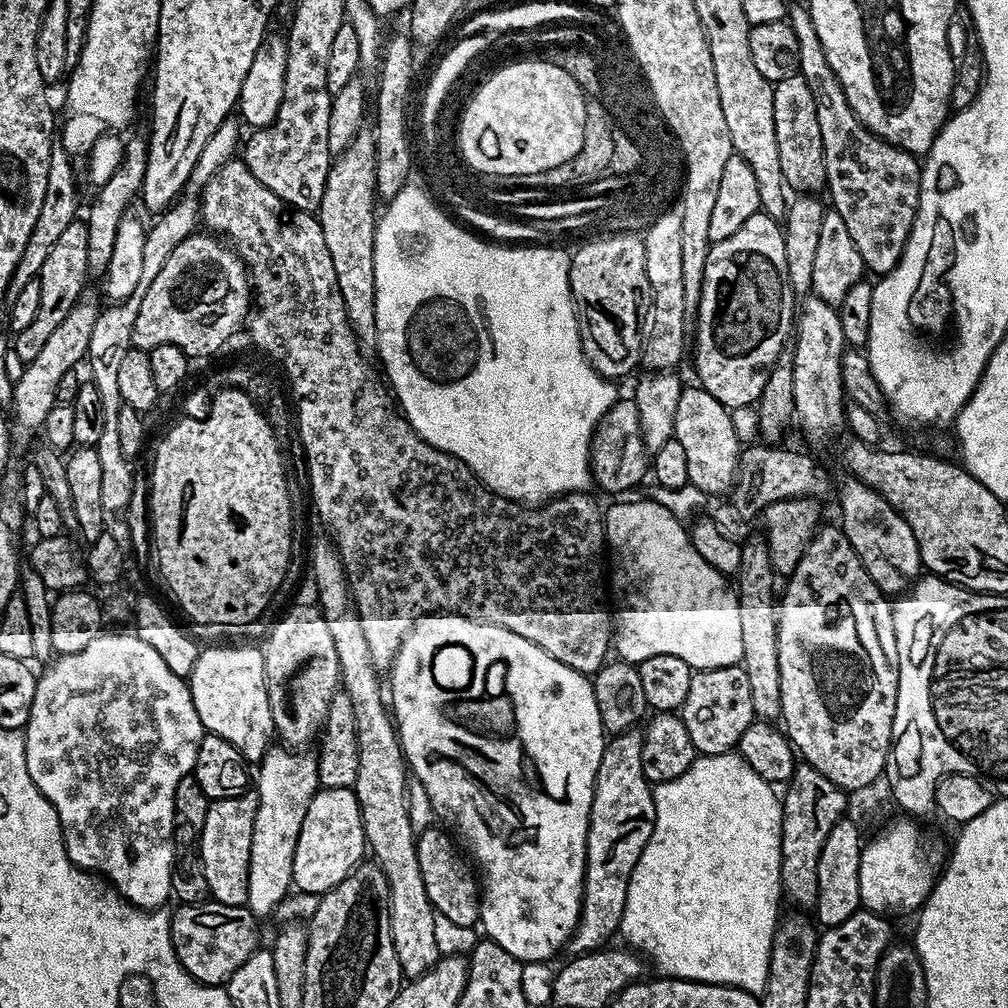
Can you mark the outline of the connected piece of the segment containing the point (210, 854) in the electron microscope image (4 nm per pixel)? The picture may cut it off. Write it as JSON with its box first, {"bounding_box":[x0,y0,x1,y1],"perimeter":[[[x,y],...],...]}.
{"bounding_box":[200,790,258,906],"perimeter":[[[252,790],[209,803],[206,826],[202,826],[200,861],[206,874],[208,895],[217,904],[244,906],[248,903],[250,842],[254,834],[254,814],[257,810],[258,796]]]}

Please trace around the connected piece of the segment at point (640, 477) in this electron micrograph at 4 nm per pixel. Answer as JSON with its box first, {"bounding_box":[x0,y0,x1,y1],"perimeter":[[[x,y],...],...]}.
{"bounding_box":[590,399,650,494],"perimeter":[[[617,399],[598,422],[596,432],[592,435],[590,467],[595,487],[600,487],[604,492],[628,494],[631,493],[628,492],[631,488],[636,488],[641,483],[640,488],[645,483],[650,472],[650,453],[642,438],[642,422],[638,418],[635,399]]]}

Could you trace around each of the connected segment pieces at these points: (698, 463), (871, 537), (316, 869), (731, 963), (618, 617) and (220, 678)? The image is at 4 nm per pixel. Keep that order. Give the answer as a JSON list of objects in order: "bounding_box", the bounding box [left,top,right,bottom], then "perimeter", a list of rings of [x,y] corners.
[{"bounding_box":[674,385,742,496],"perimeter":[[[699,385],[683,387],[674,416],[674,439],[685,451],[689,483],[709,496],[725,494],[735,485],[742,445],[733,424],[731,411]]]},{"bounding_box":[840,478,921,593],"perimeter":[[[848,478],[840,488],[840,520],[850,546],[881,592],[903,593],[921,575],[920,551],[914,530],[910,530],[906,518],[902,518],[902,514],[898,514],[876,489],[866,487],[855,478]]]},{"bounding_box":[293,788,366,894],"perimeter":[[[320,788],[310,802],[310,810],[306,810],[306,818],[302,818],[302,830],[298,834],[298,846],[294,850],[293,885],[297,889],[300,887],[304,892],[316,892],[315,894],[329,892],[365,859],[364,852],[366,856],[364,827],[355,791],[352,788]]]},{"bounding_box":[619,751,782,994],"perimeter":[[[731,751],[721,756],[697,755],[696,761],[692,763],[690,770],[686,770],[686,774],[678,774],[678,778],[674,778],[670,782],[655,785],[652,797],[656,811],[654,834],[650,834],[650,842],[646,842],[646,850],[642,850],[642,854],[638,858],[638,866],[634,866],[634,870],[630,874],[630,886],[626,890],[626,906],[622,914],[619,935],[624,936],[625,942],[628,943],[625,945],[631,946],[637,953],[643,954],[649,961],[652,959],[664,971],[661,973],[665,977],[678,980],[698,980],[702,984],[725,984],[753,994],[763,993],[768,981],[772,939],[776,933],[778,917],[781,915],[779,900],[782,900],[780,886],[780,831],[782,830],[780,805],[782,800],[777,789],[767,780],[763,780],[745,762],[743,756]]]},{"bounding_box":[603,498,744,670],"perimeter":[[[624,498],[621,504],[612,504],[609,508],[605,507],[603,509],[604,513],[604,539],[606,541],[607,551],[610,553],[610,596],[614,601],[614,652],[619,659],[625,660],[627,664],[639,665],[646,658],[650,658],[654,654],[674,654],[674,658],[682,658],[682,662],[689,664],[693,670],[703,670],[706,668],[721,668],[722,666],[730,666],[731,664],[740,664],[743,661],[744,655],[742,654],[742,621],[738,618],[738,610],[740,609],[740,601],[733,589],[730,587],[729,581],[726,579],[726,576],[714,568],[711,564],[706,562],[702,558],[701,554],[698,554],[698,550],[694,548],[689,536],[689,529],[685,526],[679,519],[676,518],[670,510],[666,509],[664,506],[659,505],[658,502],[648,500],[645,498],[639,498],[639,500],[628,500],[632,498]]]},{"bounding_box":[190,648,274,762],"perimeter":[[[207,648],[201,651],[198,662],[190,677],[190,687],[194,698],[194,710],[202,722],[205,733],[226,738],[244,755],[245,761],[259,762],[274,740],[272,711],[268,701],[268,684],[264,680],[264,653],[256,648]]]}]

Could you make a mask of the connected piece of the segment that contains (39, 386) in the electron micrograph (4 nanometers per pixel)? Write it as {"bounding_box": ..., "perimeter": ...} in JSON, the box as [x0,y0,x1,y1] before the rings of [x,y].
{"bounding_box":[10,299,98,432],"perimeter":[[[80,299],[74,306],[74,310],[70,310],[70,314],[66,314],[66,318],[59,324],[58,330],[54,330],[52,337],[44,343],[42,351],[38,353],[38,358],[34,358],[34,362],[24,365],[22,378],[18,378],[14,382],[10,416],[15,423],[17,420],[28,432],[34,431],[35,428],[36,431],[43,429],[46,414],[50,414],[52,407],[58,403],[56,395],[62,374],[65,374],[66,370],[76,368],[79,360],[83,361],[87,357],[94,322],[98,315],[98,307],[96,308],[95,302],[88,299]]]}

